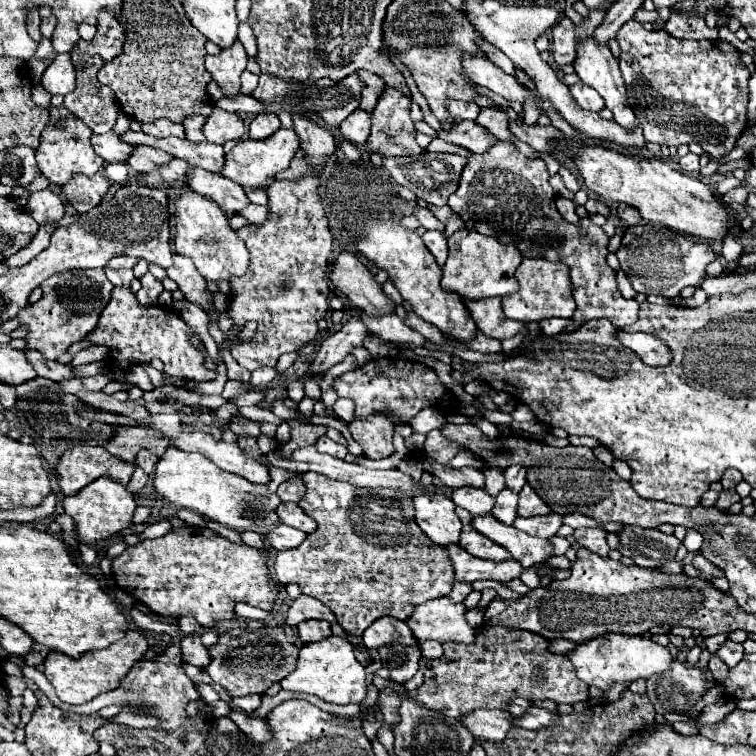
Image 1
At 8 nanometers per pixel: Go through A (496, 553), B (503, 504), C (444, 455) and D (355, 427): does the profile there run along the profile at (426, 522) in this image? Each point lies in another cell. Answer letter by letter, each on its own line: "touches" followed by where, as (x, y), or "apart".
A: touches (461, 522)
B: apart
C: apart
D: apart

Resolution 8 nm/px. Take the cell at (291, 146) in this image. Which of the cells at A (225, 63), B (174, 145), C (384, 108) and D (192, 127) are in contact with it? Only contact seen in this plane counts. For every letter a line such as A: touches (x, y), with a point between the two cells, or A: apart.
A: apart
B: touches (223, 164)
C: apart
D: apart

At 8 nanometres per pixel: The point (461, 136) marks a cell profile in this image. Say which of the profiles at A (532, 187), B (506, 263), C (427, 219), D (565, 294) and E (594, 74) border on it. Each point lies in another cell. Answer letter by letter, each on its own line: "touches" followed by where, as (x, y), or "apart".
A: touches (487, 148)
B: apart
C: apart
D: apart
E: apart

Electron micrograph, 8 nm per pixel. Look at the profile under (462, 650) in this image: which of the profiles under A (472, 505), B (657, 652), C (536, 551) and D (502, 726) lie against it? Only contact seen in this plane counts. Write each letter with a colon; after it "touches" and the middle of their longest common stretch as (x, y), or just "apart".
A: apart
B: touches (575, 671)
C: apart
D: touches (483, 708)

